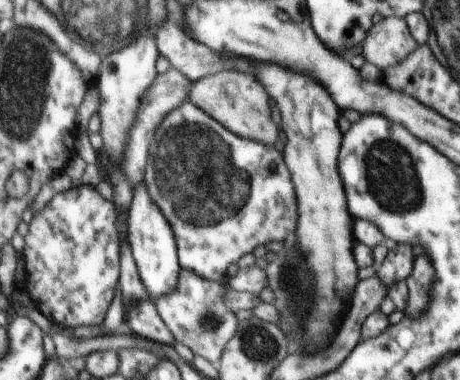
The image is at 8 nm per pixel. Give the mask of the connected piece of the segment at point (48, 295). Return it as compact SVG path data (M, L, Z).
M75 183L70 190L61 192L52 199L47 208L36 214L28 223L29 233L24 236L23 255L26 259L26 275L23 280L29 292L32 305L45 317L61 326L101 325L109 303L115 297L117 281L120 278L120 237L115 225L115 205L103 199L93 186Z

